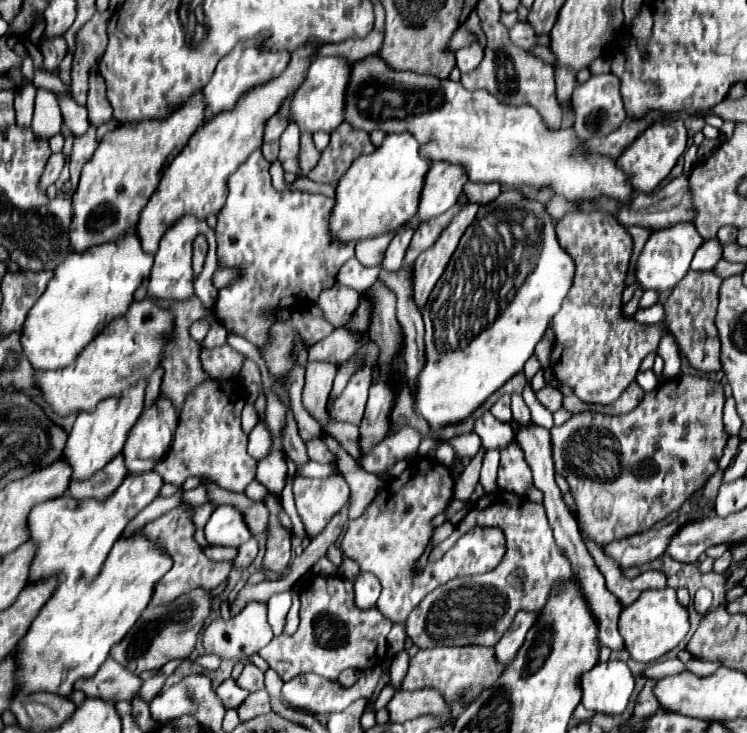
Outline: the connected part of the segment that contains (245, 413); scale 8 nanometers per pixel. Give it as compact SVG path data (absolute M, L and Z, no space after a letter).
M246 404L242 410L242 430L248 434L258 424L258 414L252 404Z

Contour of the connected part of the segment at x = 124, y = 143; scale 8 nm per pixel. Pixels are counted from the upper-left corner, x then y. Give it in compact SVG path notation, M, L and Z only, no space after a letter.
M202 94L192 96L186 100L172 116L166 120L144 120L138 124L120 124L116 130L108 132L102 142L98 144L94 156L84 164L82 176L78 182L76 192L72 194L72 206L74 206L74 220L70 224L70 250L72 252L86 252L96 244L114 242L120 236L126 236L132 224L136 226L140 210L152 196L152 192L158 188L160 176L166 168L166 164L186 146L190 136L196 132L196 128L204 120L204 104Z

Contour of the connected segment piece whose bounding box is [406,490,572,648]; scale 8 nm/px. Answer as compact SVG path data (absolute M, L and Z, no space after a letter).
M506 490L484 494L460 520L452 536L432 548L428 560L442 558L452 548L452 544L476 524L502 528L506 536L506 556L494 570L486 572L484 576L454 578L424 596L424 600L412 610L406 622L406 634L418 648L466 644L494 646L510 628L518 610L534 612L542 608L550 588L554 588L554 584L562 584L562 580L570 580L572 576L570 562L552 538L552 528L546 520L542 504L534 504L526 496L518 496Z

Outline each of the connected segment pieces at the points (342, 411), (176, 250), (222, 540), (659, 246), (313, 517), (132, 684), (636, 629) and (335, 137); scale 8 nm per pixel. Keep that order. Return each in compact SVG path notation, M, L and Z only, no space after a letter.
M364 368L360 372L356 372L344 392L338 396L338 400L328 408L330 416L334 420L340 422L350 422L350 424L360 424L362 416L364 416L364 406L366 406L366 398L368 398L368 388L370 388L370 380L372 380L372 370Z
M194 216L180 218L174 226L166 230L166 234L160 240L160 248L154 258L154 266L150 272L150 284L148 284L148 296L152 300L186 300L186 296L194 296L194 270L192 270L192 242L198 235L209 238L209 246L213 247L213 257L216 255L216 236L214 231L206 226L206 222L196 220Z
M218 506L206 528L204 528L206 540L210 546L242 546L246 540L252 538L242 514L232 506Z
M678 222L668 228L651 230L640 258L638 258L638 266L636 266L636 280L640 282L640 288L644 288L644 290L652 288L652 290L660 290L660 292L674 288L682 280L682 276L688 272L694 250L702 242L704 242L702 236L698 236L698 230L690 222Z
M330 462L332 472L320 480L294 480L294 498L298 514L310 538L318 536L330 518L342 510L348 500L348 484L338 474L336 462Z
M108 658L100 670L86 680L78 680L74 686L82 690L88 698L100 700L128 700L137 694L142 685L142 680L130 673L126 668Z
M660 588L660 590L646 590L642 596L622 608L620 614L620 634L624 638L624 646L628 654L638 662L654 662L672 648L676 648L682 638L688 634L688 610L676 602L676 590L674 588Z
M342 122L332 132L330 144L326 146L326 150L322 150L322 156L308 174L308 178L314 182L338 184L338 180L344 176L350 164L358 156L370 152L374 152L374 144L370 142L370 136L362 130L354 130L348 122Z

